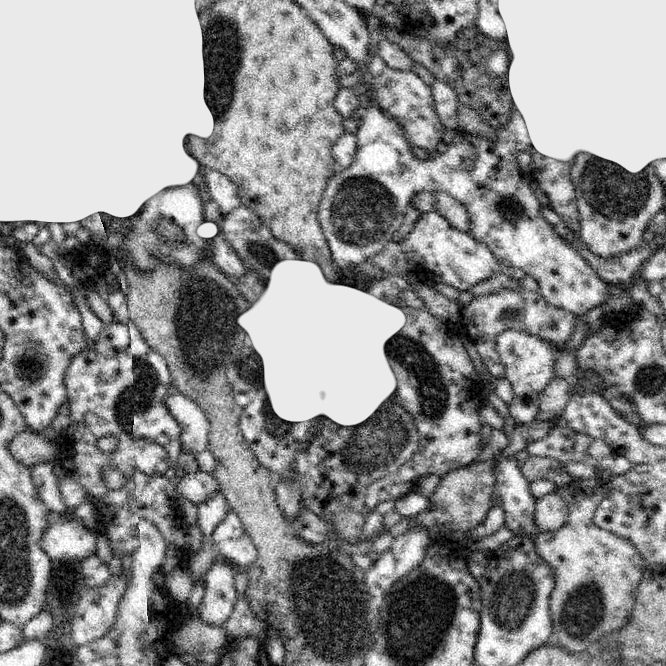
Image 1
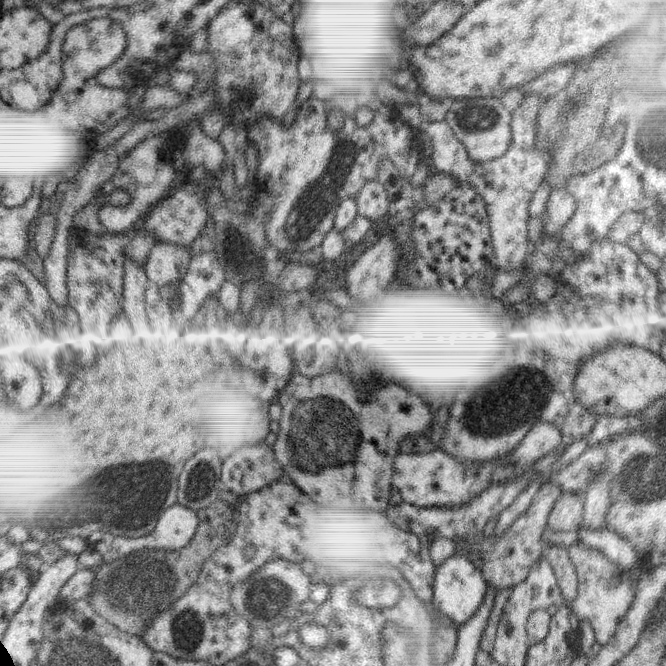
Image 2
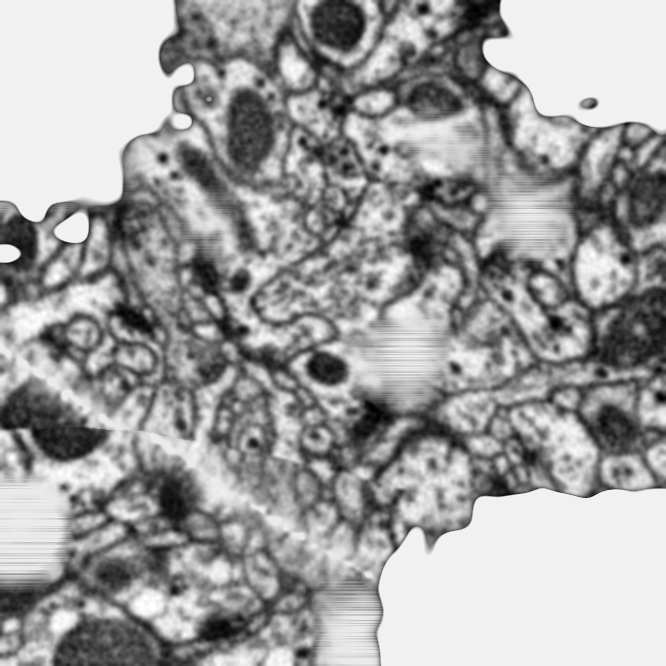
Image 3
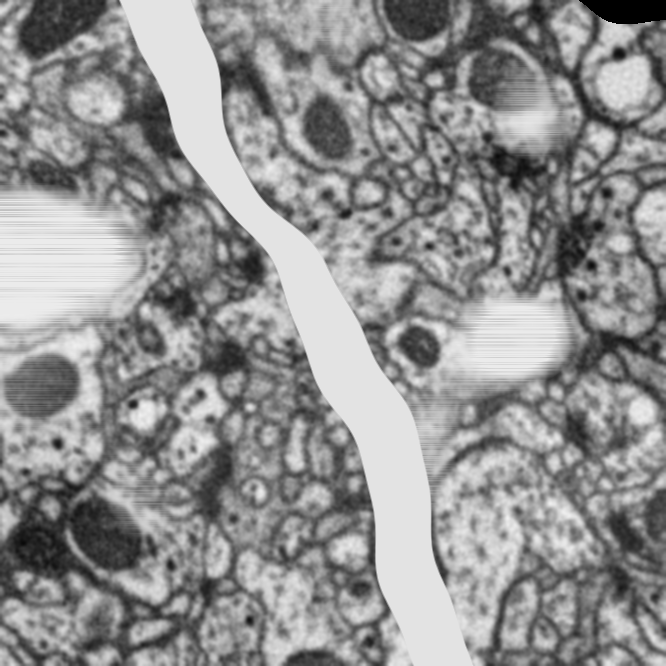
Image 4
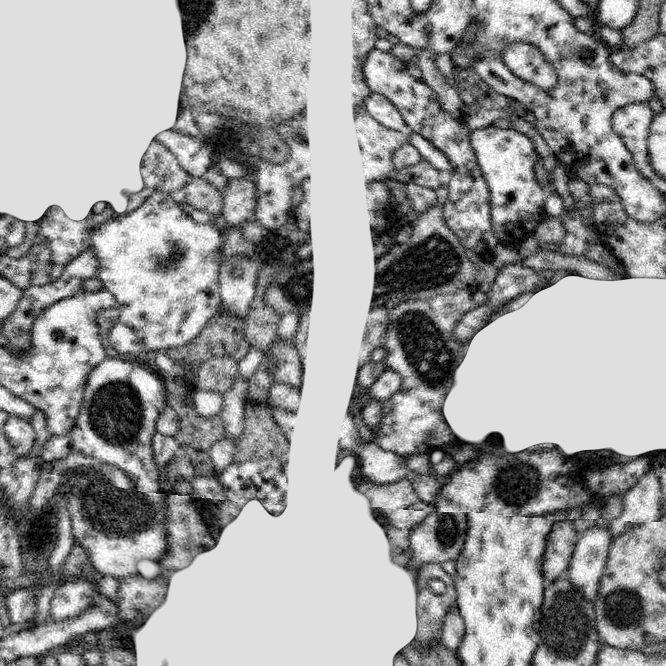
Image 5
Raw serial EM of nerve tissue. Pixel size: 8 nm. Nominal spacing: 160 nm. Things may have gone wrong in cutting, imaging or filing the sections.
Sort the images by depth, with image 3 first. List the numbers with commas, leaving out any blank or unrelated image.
3, 4, 5, 2, 1

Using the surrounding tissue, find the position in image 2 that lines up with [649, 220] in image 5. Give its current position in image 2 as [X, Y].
[118, 27]

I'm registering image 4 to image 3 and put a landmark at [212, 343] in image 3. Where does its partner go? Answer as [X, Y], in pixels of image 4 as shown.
[240, 339]

